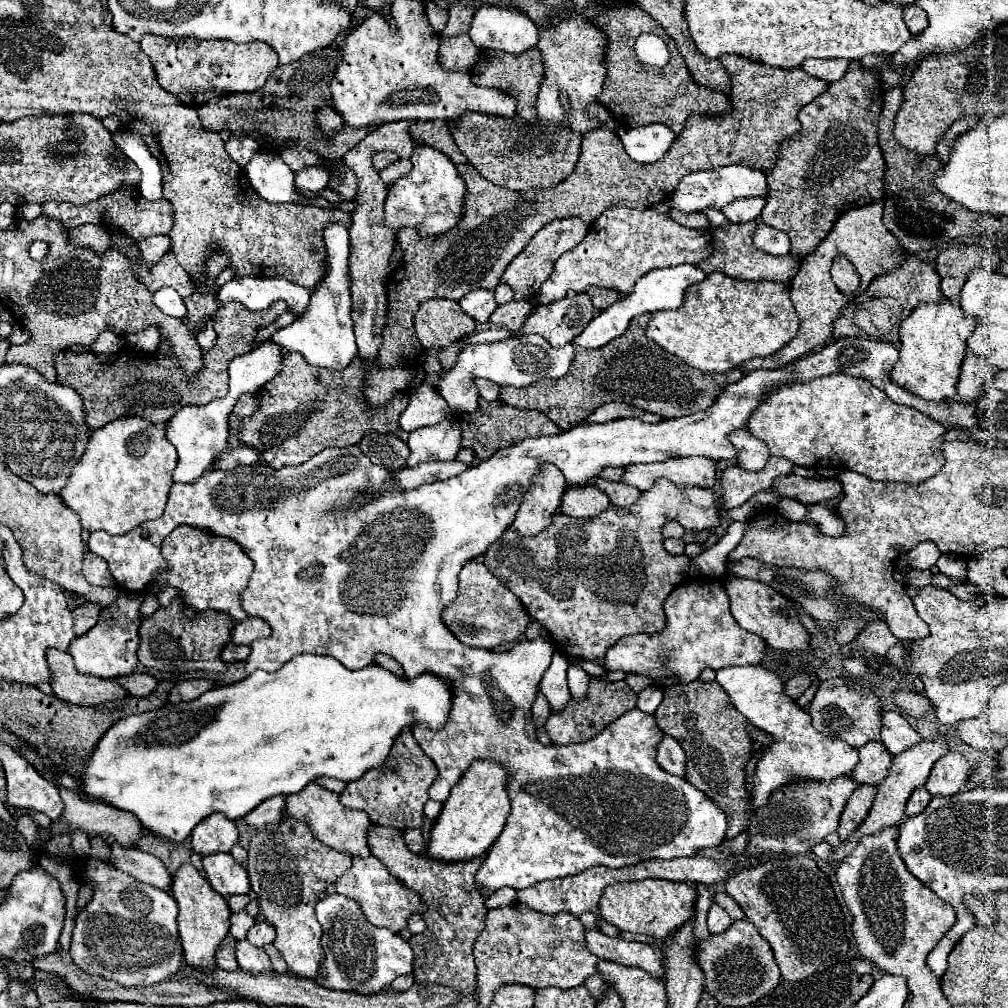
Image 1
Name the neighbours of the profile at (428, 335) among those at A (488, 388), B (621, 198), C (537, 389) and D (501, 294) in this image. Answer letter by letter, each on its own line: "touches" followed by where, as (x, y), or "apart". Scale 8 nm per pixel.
A: apart
B: touches (418, 309)
C: apart
D: apart

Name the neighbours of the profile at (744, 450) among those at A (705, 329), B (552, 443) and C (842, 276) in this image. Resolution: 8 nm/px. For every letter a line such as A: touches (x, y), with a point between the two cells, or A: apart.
A: apart
B: touches (733, 444)
C: apart

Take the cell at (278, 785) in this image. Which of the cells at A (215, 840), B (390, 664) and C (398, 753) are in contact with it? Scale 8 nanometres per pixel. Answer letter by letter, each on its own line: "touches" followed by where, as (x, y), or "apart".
A: touches (208, 816)
B: touches (388, 670)
C: touches (385, 757)

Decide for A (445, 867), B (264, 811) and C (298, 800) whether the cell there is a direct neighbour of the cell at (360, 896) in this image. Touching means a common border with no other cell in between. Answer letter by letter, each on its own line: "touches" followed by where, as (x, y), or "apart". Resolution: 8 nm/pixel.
A: touches (400, 880)
B: apart
C: touches (361, 856)

